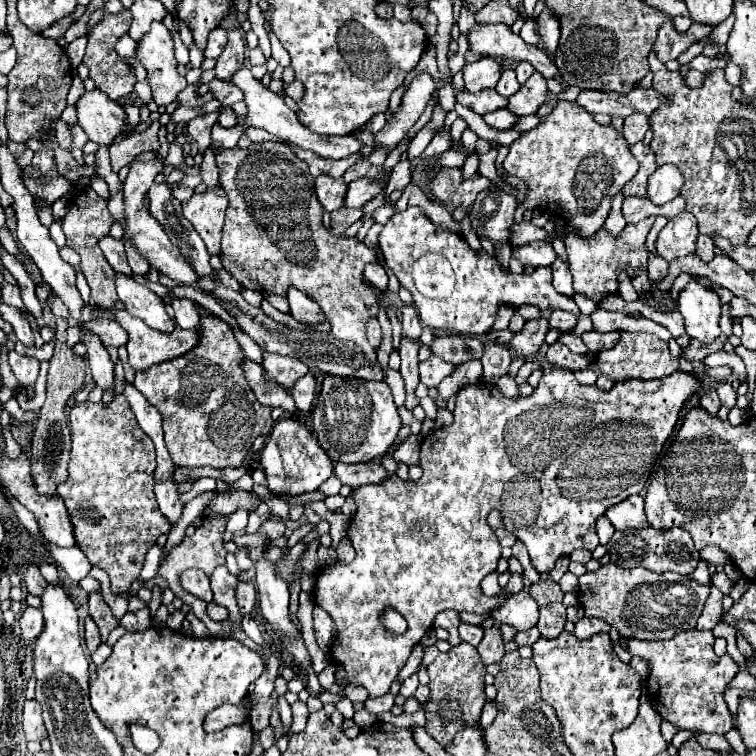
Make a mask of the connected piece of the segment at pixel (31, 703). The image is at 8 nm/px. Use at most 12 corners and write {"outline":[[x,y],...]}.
{"outline":[[25,700],[23,732],[27,740],[45,738],[41,704]]}

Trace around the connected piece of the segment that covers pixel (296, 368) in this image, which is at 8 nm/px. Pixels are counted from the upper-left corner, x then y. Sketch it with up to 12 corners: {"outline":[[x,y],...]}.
{"outline":[[263,354],[267,382],[283,388],[309,372],[301,360]]}

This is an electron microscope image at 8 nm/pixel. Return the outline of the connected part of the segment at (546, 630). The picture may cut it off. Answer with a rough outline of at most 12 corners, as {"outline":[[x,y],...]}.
{"outline":[[563,604],[541,608],[537,628],[543,638],[557,638],[567,618]]}

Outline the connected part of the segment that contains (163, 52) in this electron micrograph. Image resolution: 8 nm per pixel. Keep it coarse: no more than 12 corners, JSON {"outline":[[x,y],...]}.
{"outline":[[163,22],[137,46],[157,106],[187,86],[177,70],[173,38]]}

